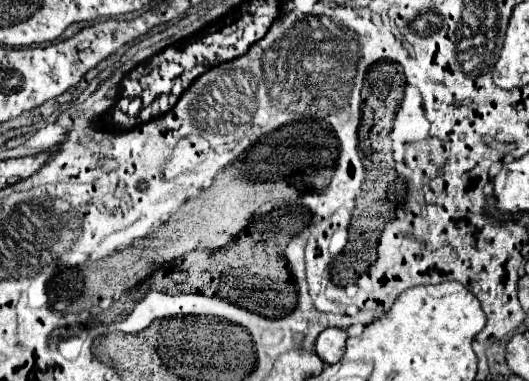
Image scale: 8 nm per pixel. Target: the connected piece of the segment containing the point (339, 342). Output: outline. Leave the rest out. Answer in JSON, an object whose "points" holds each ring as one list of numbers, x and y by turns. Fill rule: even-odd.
{"points":[[324,329,316,339,316,353,318,357,332,365,342,359,346,349,346,331,344,329]]}

